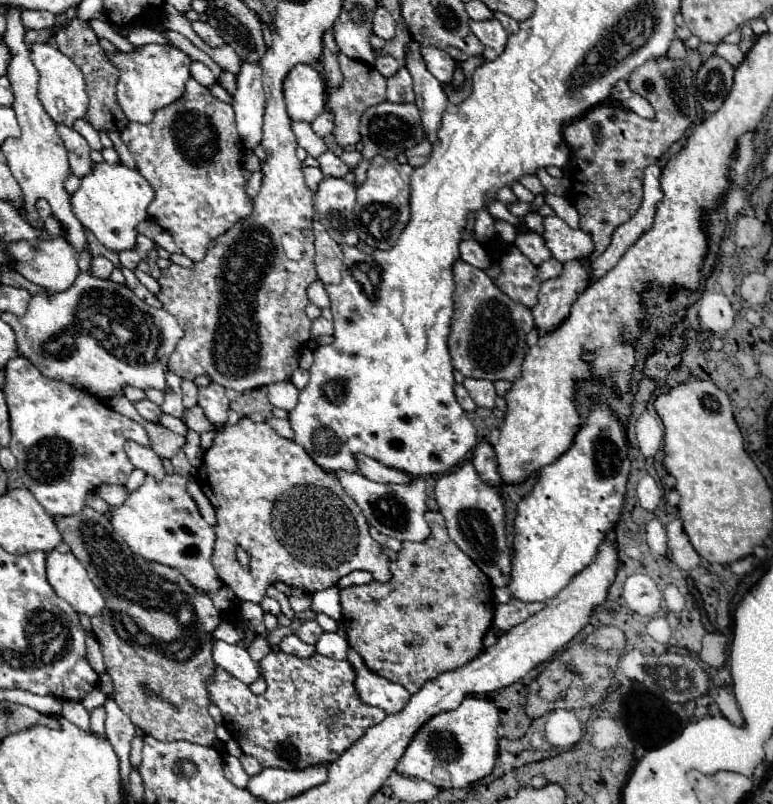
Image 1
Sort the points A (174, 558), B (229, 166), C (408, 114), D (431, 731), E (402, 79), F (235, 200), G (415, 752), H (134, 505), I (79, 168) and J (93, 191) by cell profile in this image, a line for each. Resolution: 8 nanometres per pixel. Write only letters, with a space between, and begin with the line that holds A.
A H
B F
C
D G
E
I
J

